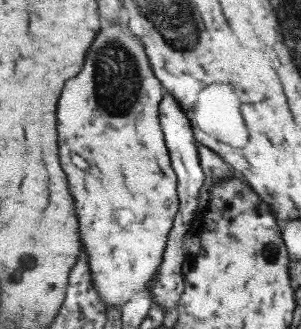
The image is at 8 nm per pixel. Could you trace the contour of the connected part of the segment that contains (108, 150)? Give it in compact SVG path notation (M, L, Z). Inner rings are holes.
M114 22L102 27L104 29L98 33L94 47L90 47L86 67L78 77L66 83L66 91L62 93L62 103L58 107L58 129L61 162L69 175L70 191L77 203L81 244L88 252L92 280L106 309L107 306L122 309L136 294L148 290L148 281L164 262L169 235L180 209L180 198L177 172L161 125L161 79L152 71L153 64L146 55L145 44L132 33L128 23Z

